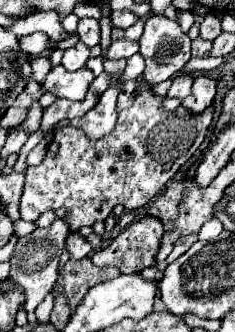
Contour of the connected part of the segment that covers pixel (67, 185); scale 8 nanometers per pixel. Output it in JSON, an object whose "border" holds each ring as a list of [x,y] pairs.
{"border":[[[137,79],[123,81],[119,89],[119,99],[117,99],[117,125],[109,135],[93,141],[85,135],[83,129],[73,129],[69,125],[57,127],[41,165],[27,169],[25,187],[19,203],[21,219],[35,221],[47,209],[55,211],[65,207],[67,215],[63,219],[69,221],[69,227],[73,231],[77,231],[83,225],[105,221],[105,217],[113,211],[115,205],[123,205],[127,211],[143,209],[145,205],[149,205],[153,197],[161,193],[161,189],[175,177],[175,173],[195,157],[213,123],[213,109],[215,107],[211,105],[203,113],[193,115],[191,111],[185,111],[185,107],[179,105],[175,111],[165,111],[163,99],[153,93],[151,85],[137,83]]]}

